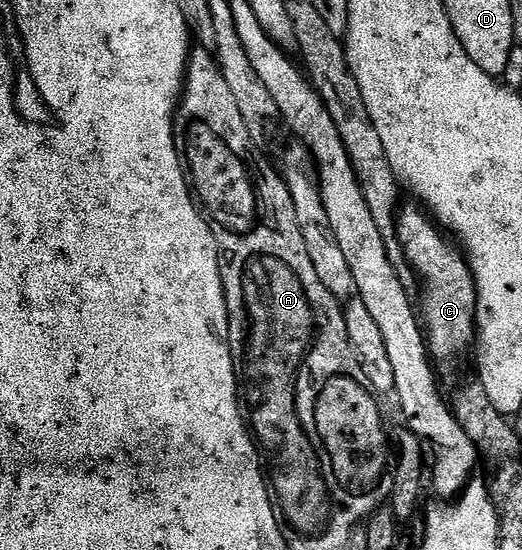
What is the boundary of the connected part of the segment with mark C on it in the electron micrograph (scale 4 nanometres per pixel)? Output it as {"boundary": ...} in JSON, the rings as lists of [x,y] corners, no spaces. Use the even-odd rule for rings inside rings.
{"boundary":[[[403,206],[399,210],[398,240],[420,287],[422,283],[420,323],[433,362],[441,365],[460,358],[469,347],[471,350],[475,346],[478,290],[461,246],[447,237],[443,228],[421,206],[413,206]]]}

